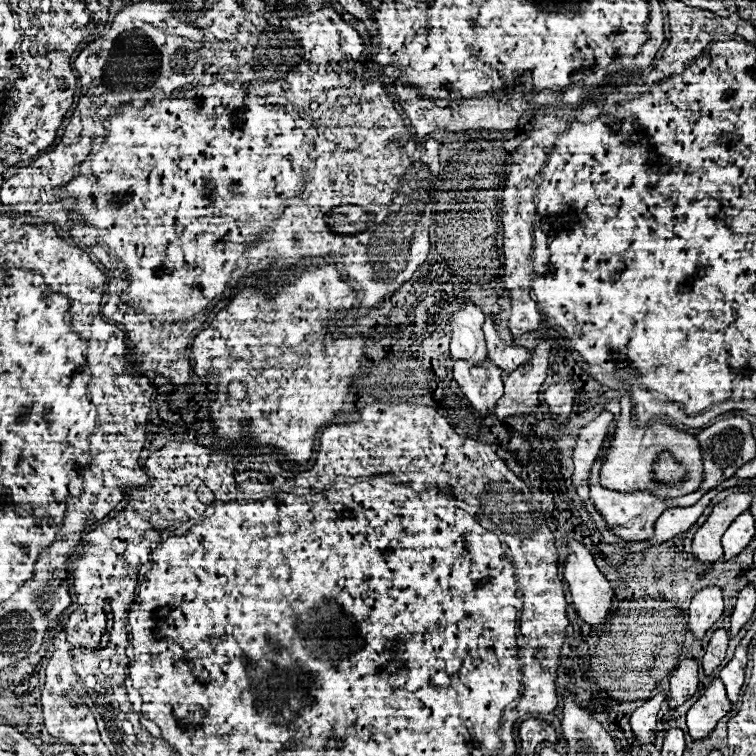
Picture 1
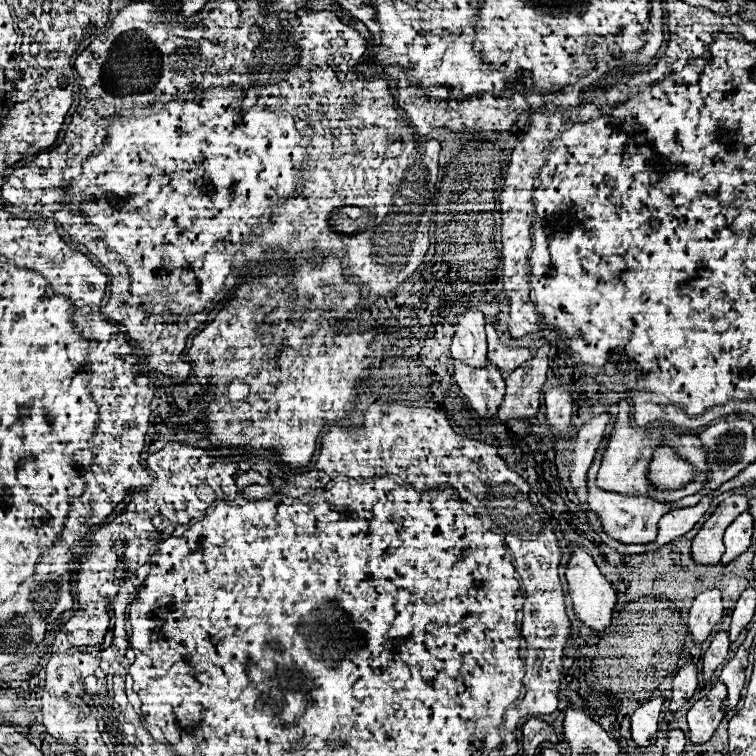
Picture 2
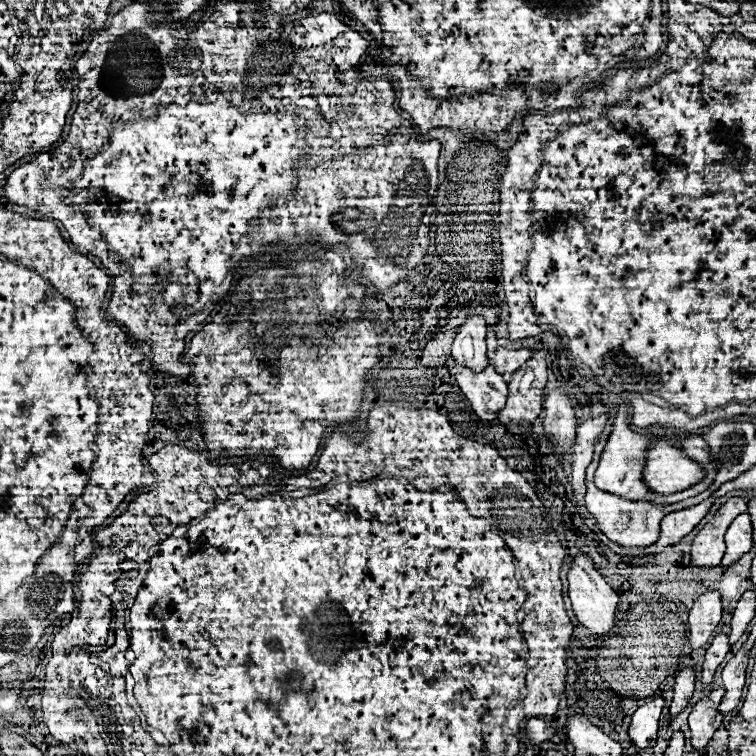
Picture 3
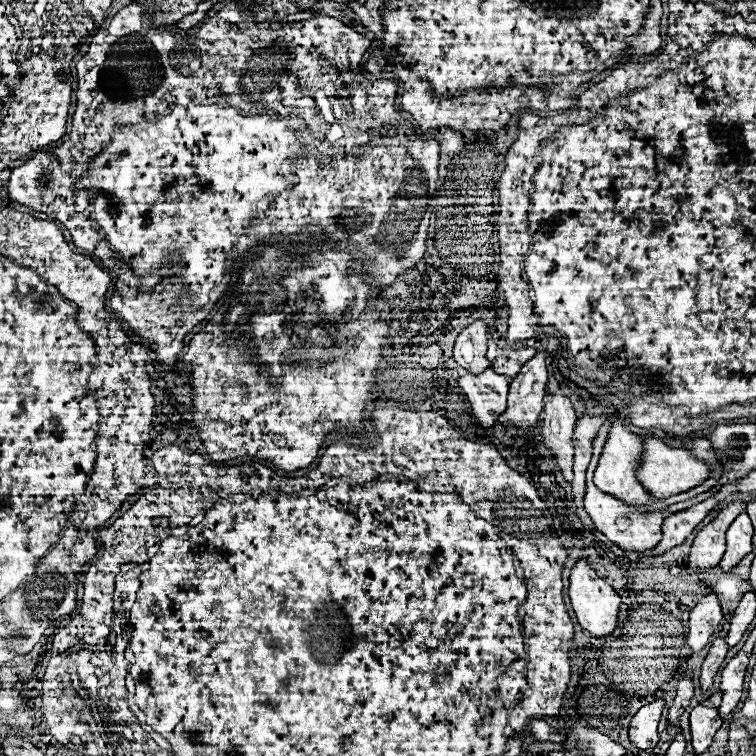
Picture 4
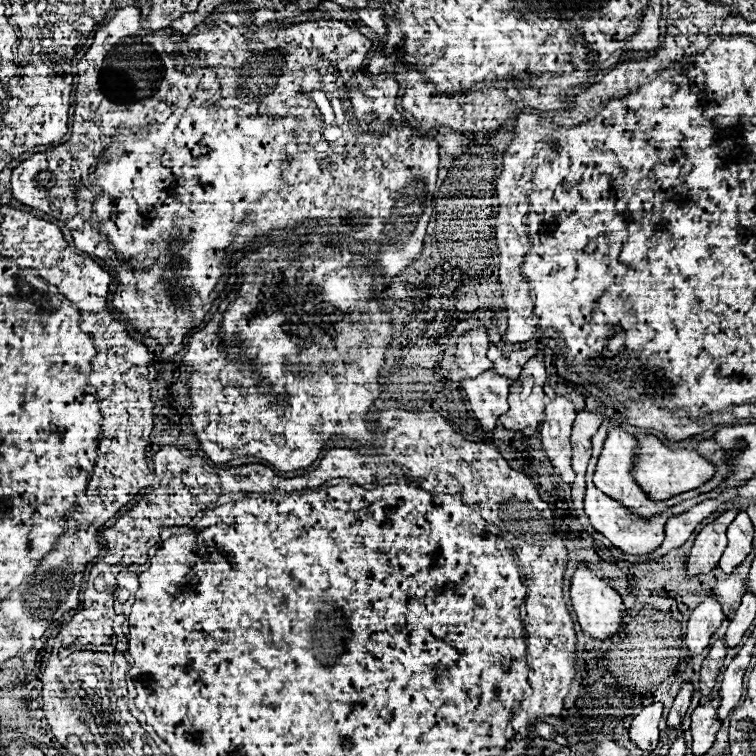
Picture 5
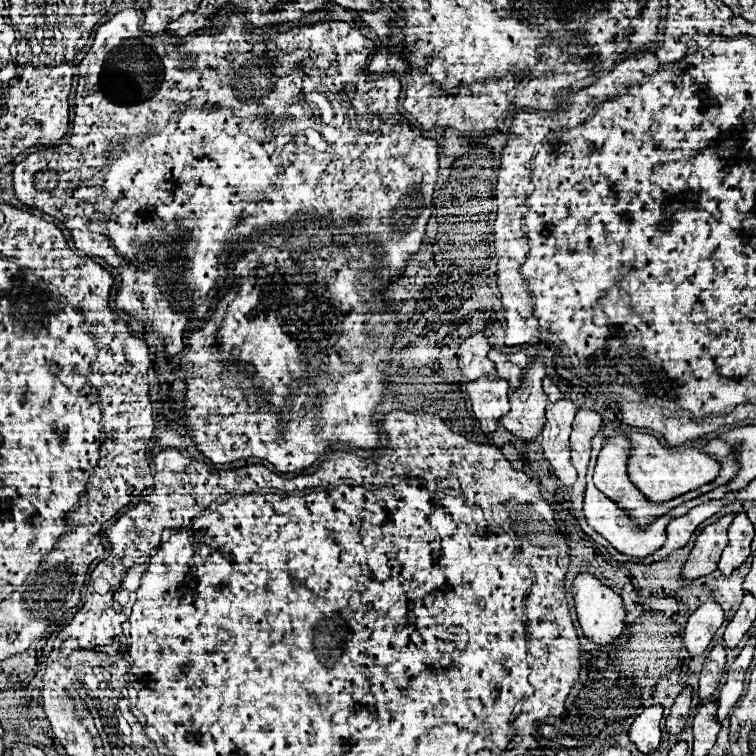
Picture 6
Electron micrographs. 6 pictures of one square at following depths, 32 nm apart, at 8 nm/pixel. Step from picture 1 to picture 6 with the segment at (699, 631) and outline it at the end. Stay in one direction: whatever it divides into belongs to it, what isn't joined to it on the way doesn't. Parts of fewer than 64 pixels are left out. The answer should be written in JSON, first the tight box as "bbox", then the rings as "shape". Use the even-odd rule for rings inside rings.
{"bbox":[684,600,724,656],"shape":[[[708,600],[702,606],[694,610],[694,614],[688,618],[686,632],[684,632],[684,646],[692,656],[702,654],[708,646],[716,630],[724,622],[724,612],[718,602]]]}

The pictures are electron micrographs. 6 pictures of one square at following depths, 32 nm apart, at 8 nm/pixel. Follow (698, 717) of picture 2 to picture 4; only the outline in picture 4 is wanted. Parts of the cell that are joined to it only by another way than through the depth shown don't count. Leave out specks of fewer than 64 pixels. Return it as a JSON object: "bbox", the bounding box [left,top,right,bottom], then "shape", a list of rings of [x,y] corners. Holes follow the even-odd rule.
{"bbox":[690,690,722,754],"shape":[[[722,690],[714,692],[708,700],[700,702],[692,712],[690,712],[690,732],[692,732],[692,746],[694,752],[702,754],[708,750],[716,730],[722,726],[722,718],[718,714]]]}

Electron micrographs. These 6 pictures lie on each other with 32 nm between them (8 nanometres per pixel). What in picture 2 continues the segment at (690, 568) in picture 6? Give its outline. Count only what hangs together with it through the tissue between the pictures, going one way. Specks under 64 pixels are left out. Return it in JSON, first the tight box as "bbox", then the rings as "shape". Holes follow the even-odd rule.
{"bbox":[692,494,750,564],"shape":[[[736,494],[728,496],[724,502],[718,504],[714,514],[708,518],[708,522],[698,530],[696,538],[692,540],[692,558],[698,564],[718,564],[724,554],[722,536],[726,528],[732,524],[732,520],[746,512],[750,504],[750,496]]]}

